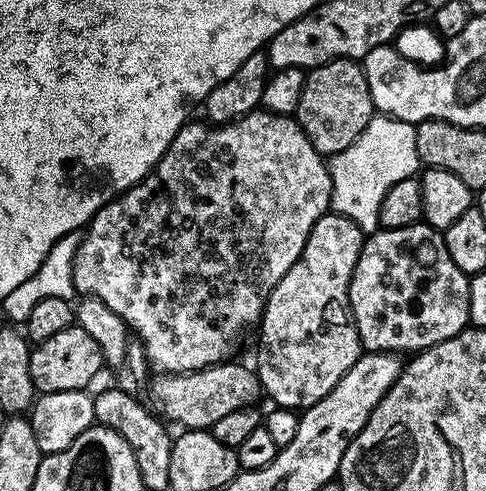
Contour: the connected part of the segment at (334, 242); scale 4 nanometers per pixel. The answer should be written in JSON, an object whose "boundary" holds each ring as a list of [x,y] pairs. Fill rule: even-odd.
{"boundary":[[[335,213],[322,216],[314,225],[314,229],[310,229],[310,237],[306,237],[306,245],[302,249],[298,261],[294,261],[294,265],[290,265],[286,277],[282,277],[282,281],[278,281],[278,285],[274,285],[274,289],[268,294],[268,299],[264,302],[264,314],[260,316],[258,324],[260,340],[256,343],[256,363],[254,362],[254,370],[260,379],[263,394],[267,398],[269,395],[276,407],[286,407],[289,409],[307,409],[313,407],[315,403],[322,401],[322,397],[326,397],[326,393],[330,393],[330,389],[334,389],[334,385],[338,385],[338,381],[350,369],[350,365],[354,365],[354,361],[360,359],[362,348],[360,346],[356,322],[352,319],[350,297],[348,294],[350,293],[352,274],[358,265],[358,257],[364,248],[365,238],[365,232],[360,231],[358,225],[354,225],[354,221],[350,221],[346,217]]]}

